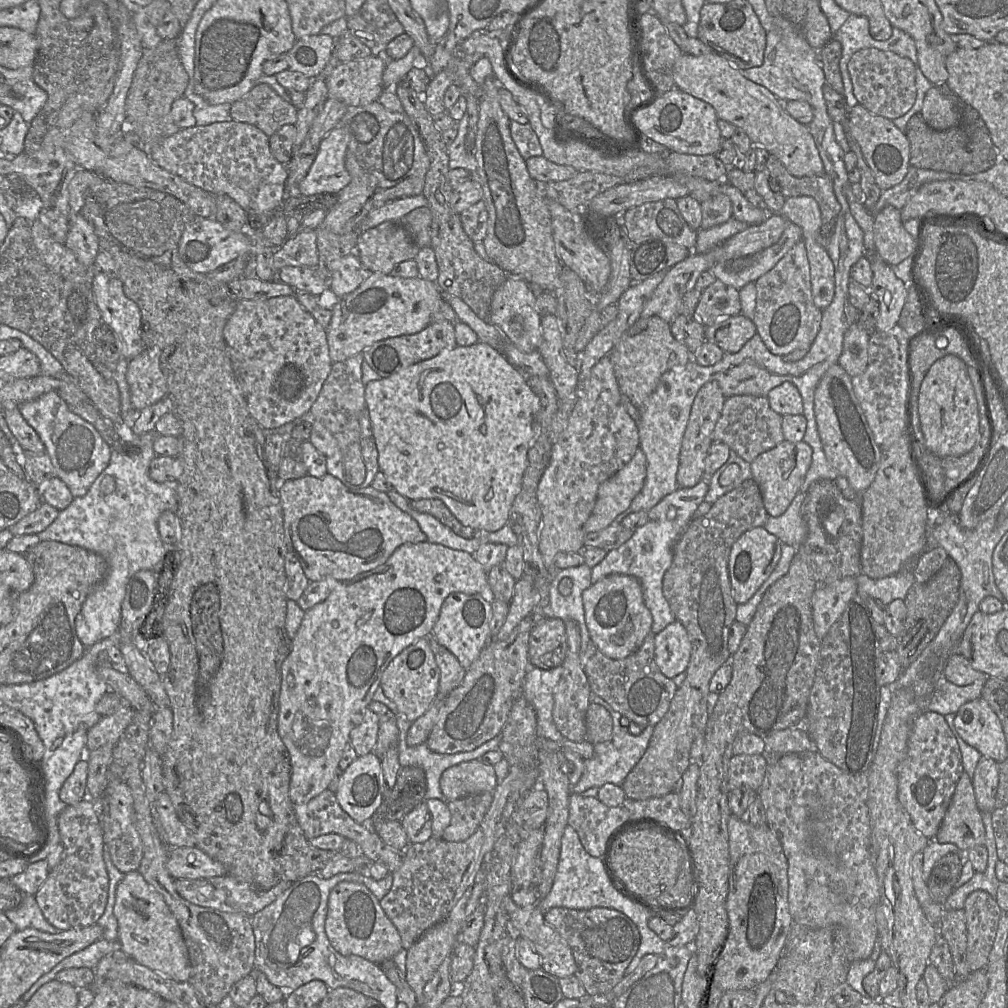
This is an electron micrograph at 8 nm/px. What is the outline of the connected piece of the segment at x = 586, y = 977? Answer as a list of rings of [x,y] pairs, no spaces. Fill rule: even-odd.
[[[554,907],[545,913],[544,919],[569,945],[576,963],[574,976],[581,982],[589,997],[607,995],[612,991],[625,976],[625,970],[641,942],[634,922],[612,908],[576,910]]]

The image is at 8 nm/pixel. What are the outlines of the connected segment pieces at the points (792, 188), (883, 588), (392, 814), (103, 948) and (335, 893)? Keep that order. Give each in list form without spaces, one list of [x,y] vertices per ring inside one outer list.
[[[770,154],[766,161],[766,169],[774,176],[781,193],[786,198],[811,196],[817,201],[821,212],[821,236],[829,237],[841,210],[831,178],[826,173],[803,177],[793,176],[773,154]]]
[[[906,567],[899,573],[887,576],[881,579],[872,579],[865,574],[860,574],[857,577],[858,590],[857,593],[866,601],[868,598],[879,599],[886,605],[895,599],[904,600],[909,588],[915,583],[915,578],[911,568]]]
[[[419,766],[401,767],[394,788],[388,798],[383,799],[375,812],[370,827],[377,823],[398,821],[425,802],[427,791],[426,773]]]
[[[104,938],[84,948],[83,950],[65,958],[51,971],[40,977],[31,988],[21,997],[20,1002],[27,1002],[35,992],[46,983],[55,980],[56,975],[69,968],[90,968],[95,970],[102,958],[110,953],[121,950],[121,943],[108,941]]]
[[[344,881],[331,890],[325,932],[339,954],[360,956],[379,965],[403,949],[398,930],[384,913],[380,901],[365,885],[356,882]]]

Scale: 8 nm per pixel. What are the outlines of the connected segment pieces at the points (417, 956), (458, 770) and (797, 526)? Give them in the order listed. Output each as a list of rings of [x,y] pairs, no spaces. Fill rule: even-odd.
[[[449,919],[427,930],[407,951],[406,981],[415,993],[417,1005],[424,1003],[424,988],[447,956],[450,956],[459,942],[460,927]]]
[[[480,760],[450,767],[440,778],[440,788],[446,801],[483,792],[493,792],[497,785],[494,767]]]
[[[798,492],[786,511],[779,516],[768,516],[764,527],[781,543],[800,547],[807,536],[807,526],[802,516],[802,504],[806,492]]]

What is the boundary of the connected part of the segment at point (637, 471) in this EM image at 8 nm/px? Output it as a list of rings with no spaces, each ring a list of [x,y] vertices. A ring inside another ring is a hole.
[[[639,447],[622,469],[599,486],[595,506],[584,525],[586,534],[605,529],[628,509],[642,490],[646,476],[647,459]]]

